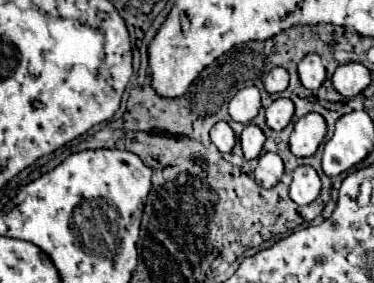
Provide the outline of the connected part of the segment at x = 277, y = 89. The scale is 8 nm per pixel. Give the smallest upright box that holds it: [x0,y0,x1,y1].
[263,67,289,93]

